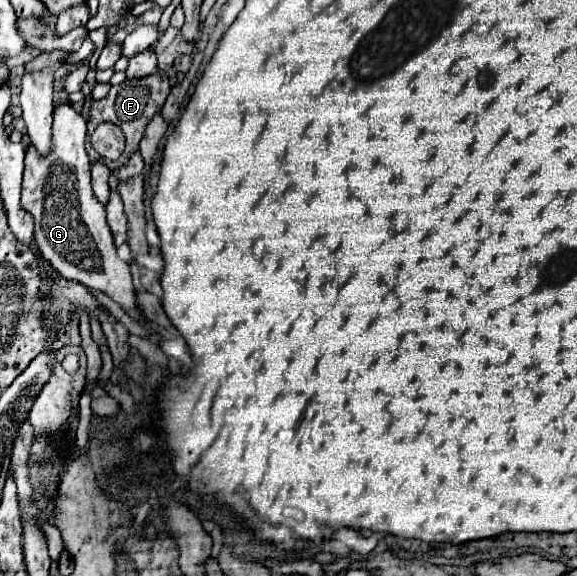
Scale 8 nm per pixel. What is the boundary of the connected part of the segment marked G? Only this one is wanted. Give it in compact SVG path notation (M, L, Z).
M60 103L54 111L52 151L48 155L40 155L34 147L26 149L20 205L24 211L32 213L36 221L34 245L64 279L104 291L108 297L118 301L130 317L142 319L134 299L130 265L128 261L118 259L110 227L104 219L104 205L94 197L90 187L90 157L86 155L84 141L84 117L78 115L72 105Z

